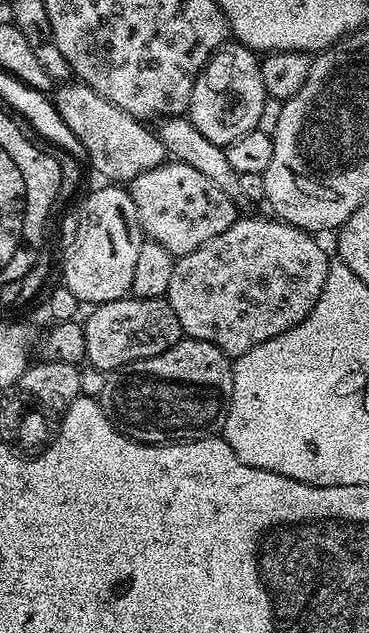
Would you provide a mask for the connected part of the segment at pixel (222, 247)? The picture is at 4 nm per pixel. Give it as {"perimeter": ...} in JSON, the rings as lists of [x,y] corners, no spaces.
{"perimeter":[[[265,216],[238,218],[230,230],[210,238],[206,246],[198,246],[198,250],[179,257],[174,274],[170,274],[166,299],[174,314],[178,314],[178,322],[182,322],[185,337],[210,342],[229,358],[246,354],[246,350],[302,323],[314,310],[326,282],[330,256],[316,241],[319,239],[292,224]]]}

